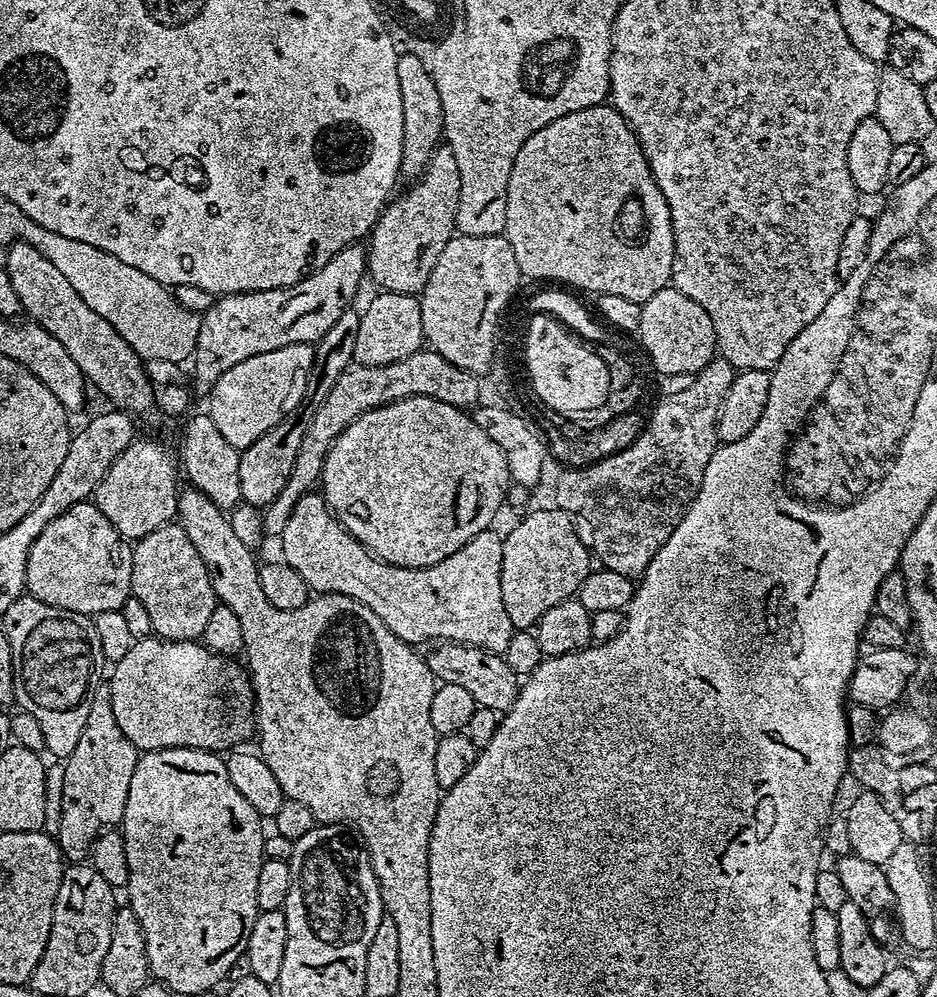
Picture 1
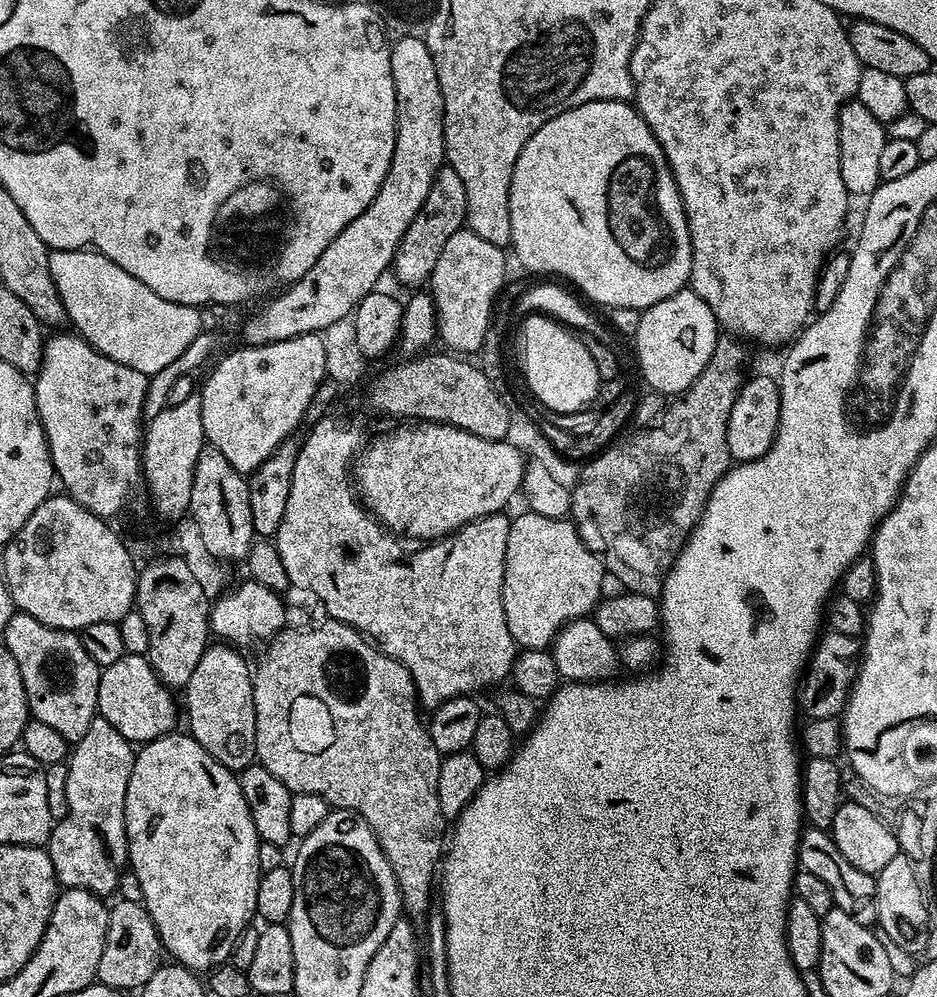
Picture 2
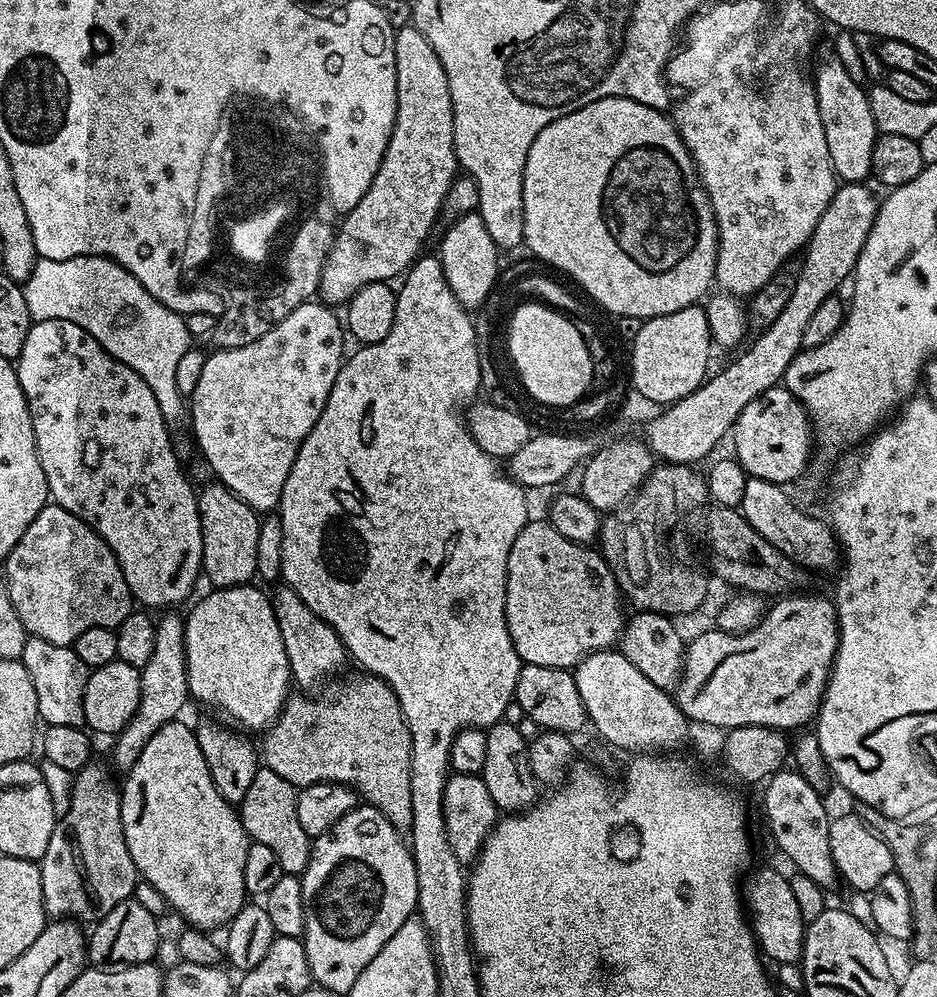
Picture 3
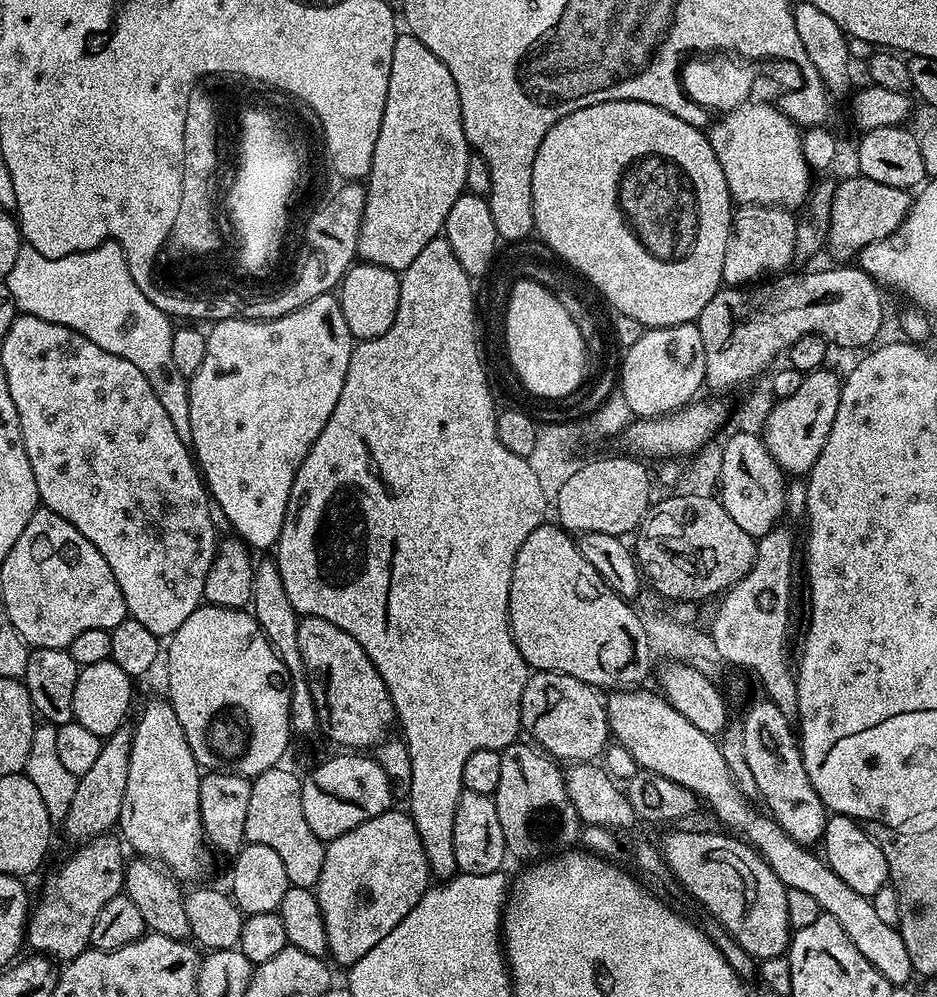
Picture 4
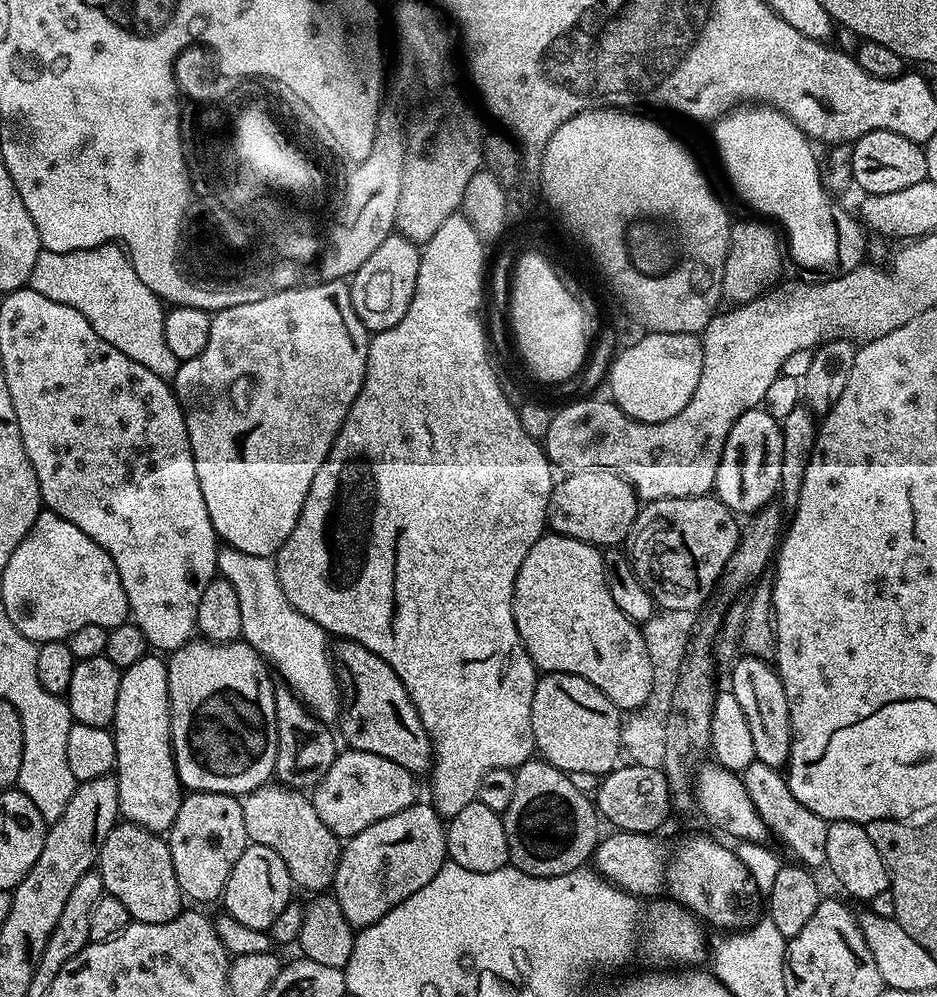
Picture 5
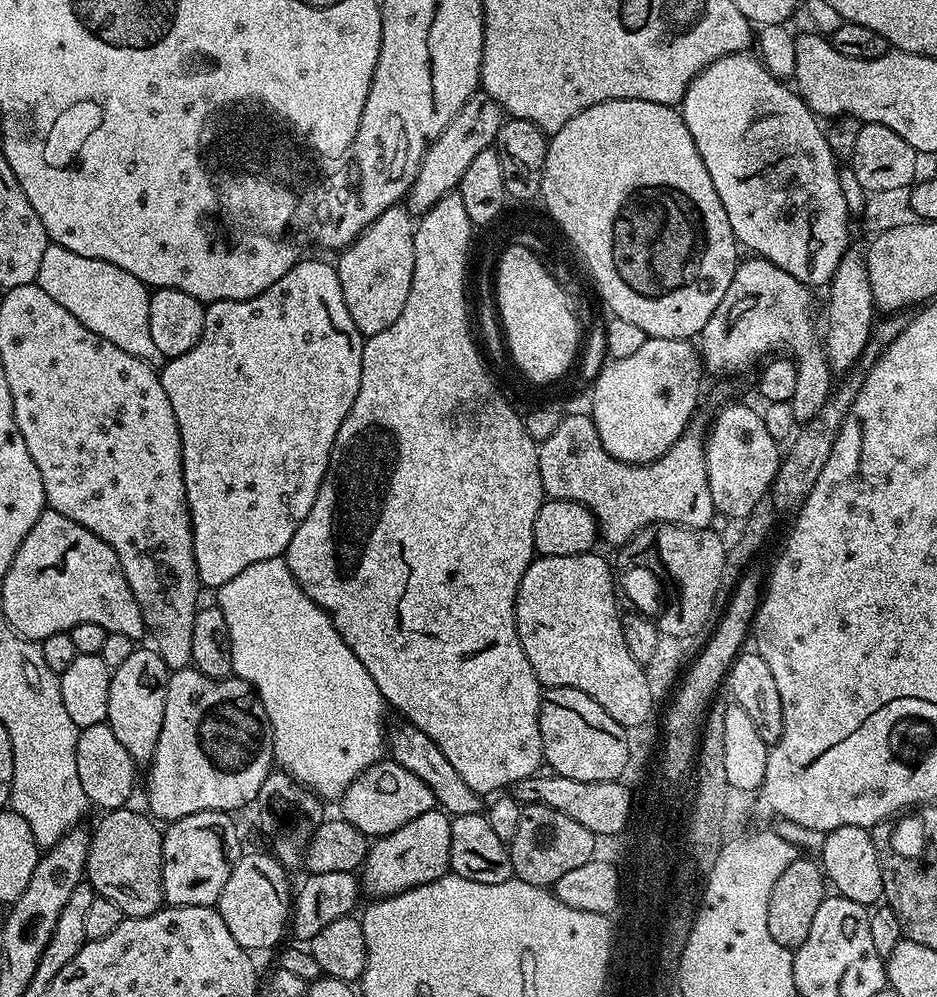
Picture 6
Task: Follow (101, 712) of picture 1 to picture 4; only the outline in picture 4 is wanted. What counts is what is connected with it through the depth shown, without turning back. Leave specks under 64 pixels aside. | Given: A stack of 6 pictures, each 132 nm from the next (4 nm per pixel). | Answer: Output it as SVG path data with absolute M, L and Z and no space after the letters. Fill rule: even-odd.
M105 834L81 843L48 884L48 896L33 907L26 929L26 944L33 953L56 962L67 962L89 951L92 927L106 902L121 895L126 867L125 849L115 835ZM116 840L117 841L116 841ZM124 851L124 852L123 852Z

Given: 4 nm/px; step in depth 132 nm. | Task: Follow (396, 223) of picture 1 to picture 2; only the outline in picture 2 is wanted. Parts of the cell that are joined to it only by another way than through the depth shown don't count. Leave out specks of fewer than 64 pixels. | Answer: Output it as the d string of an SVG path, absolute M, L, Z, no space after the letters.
M445 166L434 178L434 186L430 190L430 194L426 194L426 202L422 202L422 210L418 210L418 214L414 214L414 222L410 222L406 234L402 234L402 242L398 242L398 250L392 259L391 275L396 275L398 283L412 288L408 290L416 290L427 285L432 279L434 266L438 266L438 257L446 247L446 242L450 242L450 238L454 238L454 234L465 227L467 218L466 186L462 186L462 178L458 178L458 174L453 168Z

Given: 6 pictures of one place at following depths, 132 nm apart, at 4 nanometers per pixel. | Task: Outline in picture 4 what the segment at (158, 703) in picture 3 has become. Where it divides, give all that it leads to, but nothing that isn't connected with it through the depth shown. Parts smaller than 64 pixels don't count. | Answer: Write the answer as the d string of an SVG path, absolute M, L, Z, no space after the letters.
M125 726L107 737L91 769L77 779L74 802L70 802L70 810L62 822L65 834L75 842L87 842L95 836L111 833L119 825L122 802L126 798L132 734L133 729Z

